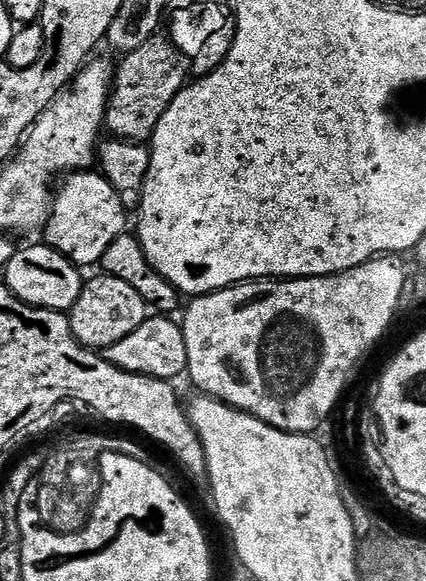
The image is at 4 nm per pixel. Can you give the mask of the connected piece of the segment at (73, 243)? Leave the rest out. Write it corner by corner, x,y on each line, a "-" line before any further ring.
95,170
77,171
69,174
64,181
61,187
59,184
55,188
52,211
42,228
43,242
65,255
77,267
95,268
106,249
110,249
110,245
125,234
129,212
122,205
122,197
114,193
114,185
110,185
110,181

